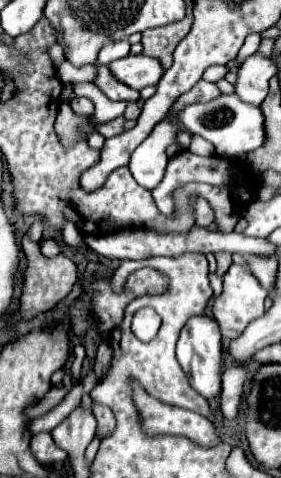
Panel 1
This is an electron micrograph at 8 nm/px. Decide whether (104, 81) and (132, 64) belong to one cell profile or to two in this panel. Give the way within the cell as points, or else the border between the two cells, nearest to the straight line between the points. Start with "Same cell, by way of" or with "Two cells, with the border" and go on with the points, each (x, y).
Two cells, with the border (107, 65), (111, 75), (116, 77), (117, 81), (140, 92)

